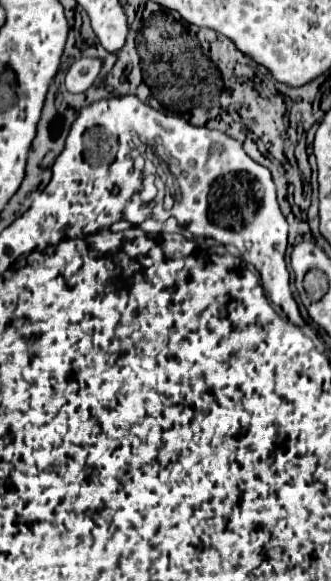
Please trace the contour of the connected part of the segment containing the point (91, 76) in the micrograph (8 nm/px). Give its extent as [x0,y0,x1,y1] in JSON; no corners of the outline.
[65,57,101,91]

